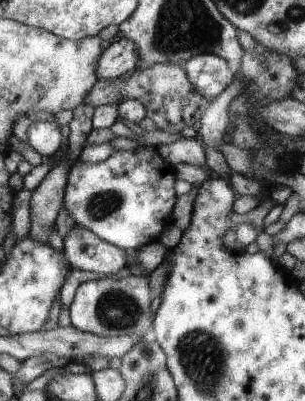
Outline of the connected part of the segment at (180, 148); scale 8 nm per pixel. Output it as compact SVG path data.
M180 136L170 144L161 144L156 147L157 153L174 166L176 163L186 163L197 167L202 167L208 177L215 177L205 164L205 154L203 153L202 144L198 138L188 138Z

